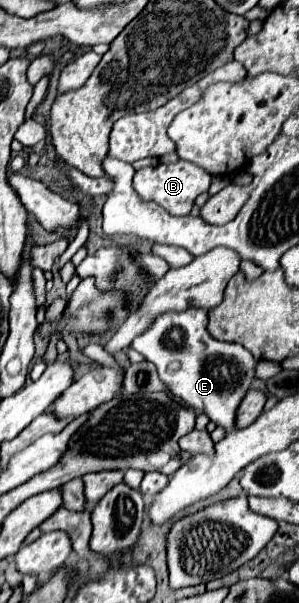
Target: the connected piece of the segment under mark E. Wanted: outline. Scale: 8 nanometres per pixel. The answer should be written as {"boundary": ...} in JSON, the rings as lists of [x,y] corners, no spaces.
{"boundary":[[[185,309],[183,313],[163,313],[159,317],[155,317],[155,323],[151,323],[139,337],[135,337],[131,347],[157,367],[161,381],[169,387],[169,391],[175,397],[183,399],[183,403],[187,403],[195,411],[203,411],[205,415],[209,415],[211,421],[215,421],[221,427],[235,425],[235,409],[239,407],[243,395],[247,393],[251,381],[255,379],[253,371],[255,371],[257,361],[241,345],[215,341],[207,331],[207,311]]]}

